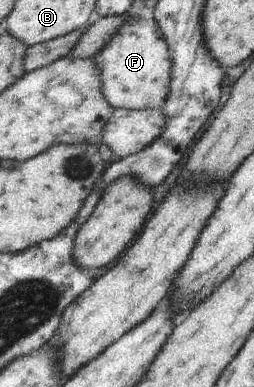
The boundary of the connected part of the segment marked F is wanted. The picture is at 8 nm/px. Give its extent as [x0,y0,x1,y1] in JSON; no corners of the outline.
[94,16,173,109]

